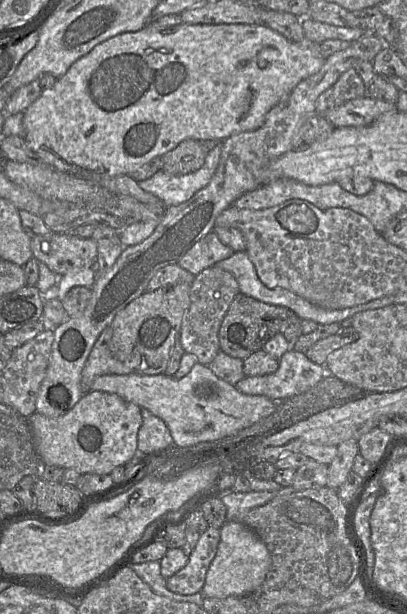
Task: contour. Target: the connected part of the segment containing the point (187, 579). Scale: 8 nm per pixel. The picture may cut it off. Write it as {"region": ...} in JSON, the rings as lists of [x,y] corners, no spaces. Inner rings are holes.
{"region":[[[208,527],[203,532],[188,557],[187,564],[167,579],[167,588],[181,595],[192,595],[202,591],[208,569],[216,556],[220,542],[220,529]]]}

